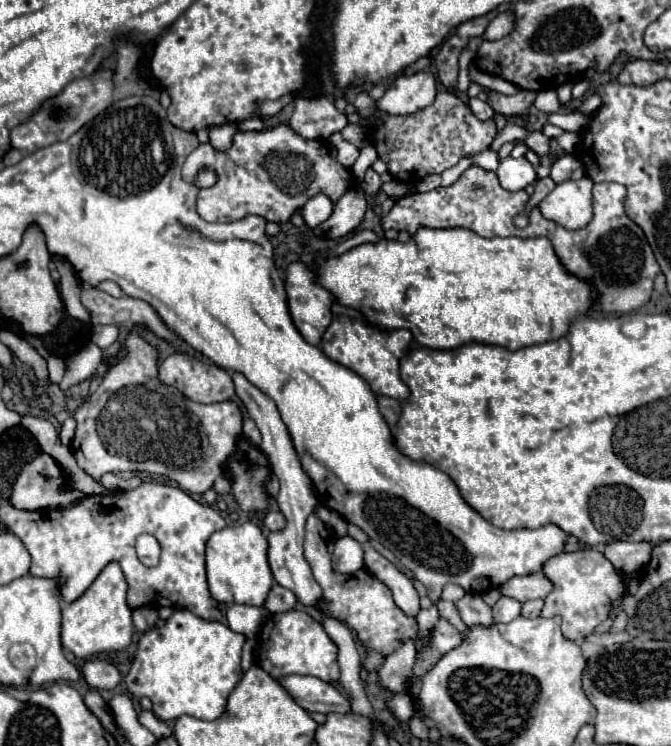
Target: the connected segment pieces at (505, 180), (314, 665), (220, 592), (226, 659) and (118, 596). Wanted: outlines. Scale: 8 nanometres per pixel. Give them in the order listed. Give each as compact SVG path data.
M502 158L500 166L496 170L502 188L516 192L516 190L524 190L528 184L536 182L536 170L534 166L526 160L526 158Z
M288 610L282 614L272 614L260 634L258 666L272 678L282 678L290 674L316 676L324 682L336 682L340 672L336 666L336 644L324 634L320 622L316 622L304 610Z
M244 522L228 526L212 534L206 544L208 588L216 602L248 602L250 606L264 606L274 584L268 564L268 540L258 524Z
M174 610L164 626L154 626L140 636L126 688L132 696L148 696L160 720L176 720L182 714L216 720L224 714L226 698L240 680L242 646L244 636L226 624L196 618L188 610Z
M110 562L92 586L74 602L62 610L62 646L76 658L88 660L94 654L116 654L122 652L134 636L132 610L126 604L126 578L116 562Z

